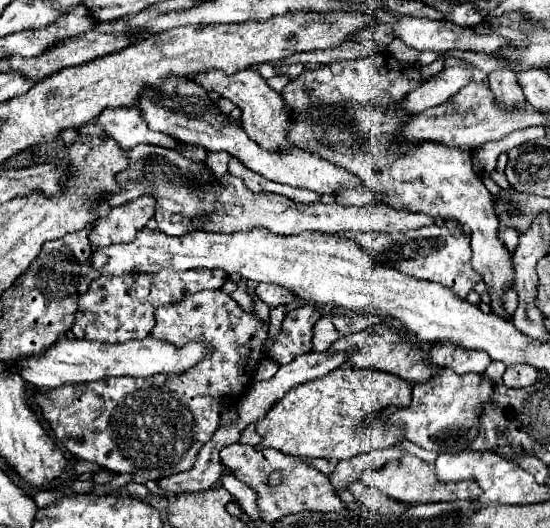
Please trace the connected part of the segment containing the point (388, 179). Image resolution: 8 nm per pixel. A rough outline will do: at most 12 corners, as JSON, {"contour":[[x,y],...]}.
{"contour":[[391,54],[281,90],[289,140],[391,208],[471,228],[491,308],[513,278],[471,150],[393,154],[419,64]]}

